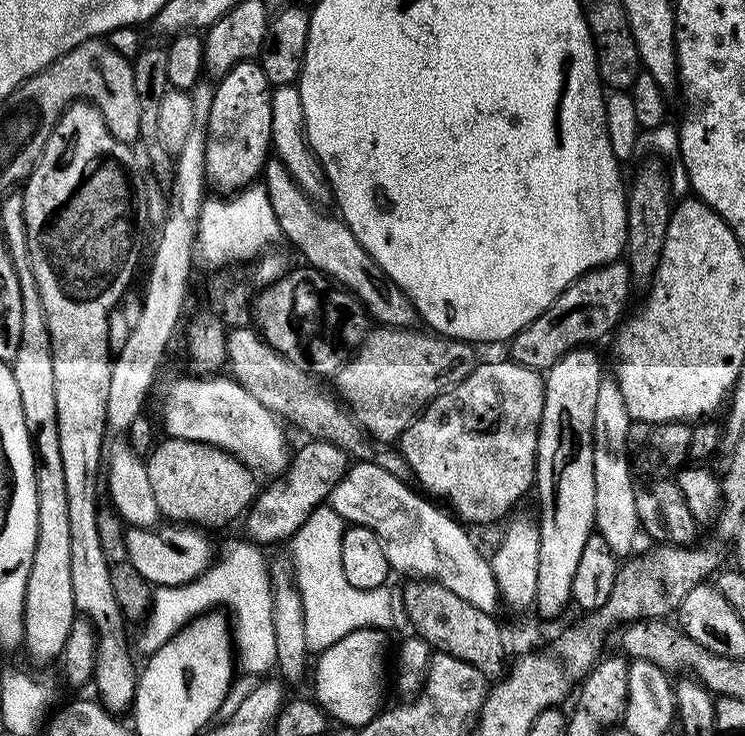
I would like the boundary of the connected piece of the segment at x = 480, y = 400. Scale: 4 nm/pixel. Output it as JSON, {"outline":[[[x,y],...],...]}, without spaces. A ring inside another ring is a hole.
{"outline":[[[508,358],[496,360],[493,364],[480,362],[477,363],[476,369],[473,370],[469,376],[462,382],[458,382],[454,387],[448,389],[447,392],[443,392],[441,396],[433,400],[432,403],[417,416],[415,422],[401,434],[398,441],[398,449],[401,455],[404,456],[406,462],[409,463],[415,483],[419,485],[429,497],[437,498],[436,496],[441,496],[442,499],[449,500],[449,502],[452,503],[452,507],[450,507],[451,511],[455,513],[461,521],[467,522],[469,525],[492,524],[495,520],[500,519],[503,521],[505,517],[513,511],[511,508],[514,507],[527,492],[530,492],[536,479],[536,447],[538,446],[538,430],[540,429],[540,419],[542,418],[543,409],[544,376],[541,375],[541,373],[530,370],[521,364],[513,364],[511,359]]]}

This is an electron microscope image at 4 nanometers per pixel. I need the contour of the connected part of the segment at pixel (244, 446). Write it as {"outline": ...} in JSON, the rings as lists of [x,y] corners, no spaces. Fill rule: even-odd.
{"outline":[[[185,375],[174,381],[164,396],[165,433],[174,440],[193,440],[226,450],[261,477],[281,475],[290,461],[290,447],[278,417],[227,375]]]}

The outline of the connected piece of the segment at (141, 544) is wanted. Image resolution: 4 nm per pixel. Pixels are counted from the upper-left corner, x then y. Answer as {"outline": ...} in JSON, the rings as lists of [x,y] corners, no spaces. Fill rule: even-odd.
{"outline":[[[186,524],[129,527],[126,530],[126,548],[130,554],[130,562],[153,586],[188,584],[199,577],[213,559],[210,544],[201,532],[201,529]]]}

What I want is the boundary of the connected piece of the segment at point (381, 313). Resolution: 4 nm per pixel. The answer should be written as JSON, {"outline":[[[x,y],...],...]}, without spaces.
{"outline":[[[272,158],[264,165],[262,183],[266,186],[266,194],[274,209],[281,237],[285,241],[288,239],[304,255],[303,263],[307,267],[315,268],[333,284],[357,296],[377,325],[386,328],[417,327],[416,307],[412,305],[410,298],[406,298],[406,294],[392,281],[390,274],[386,274],[386,270],[382,270],[382,266],[378,266],[378,262],[374,262],[374,258],[366,254],[362,242],[354,238],[354,234],[344,225],[339,215],[331,211],[324,212],[328,210],[311,200],[292,181],[290,170],[286,170],[280,160]]]}

